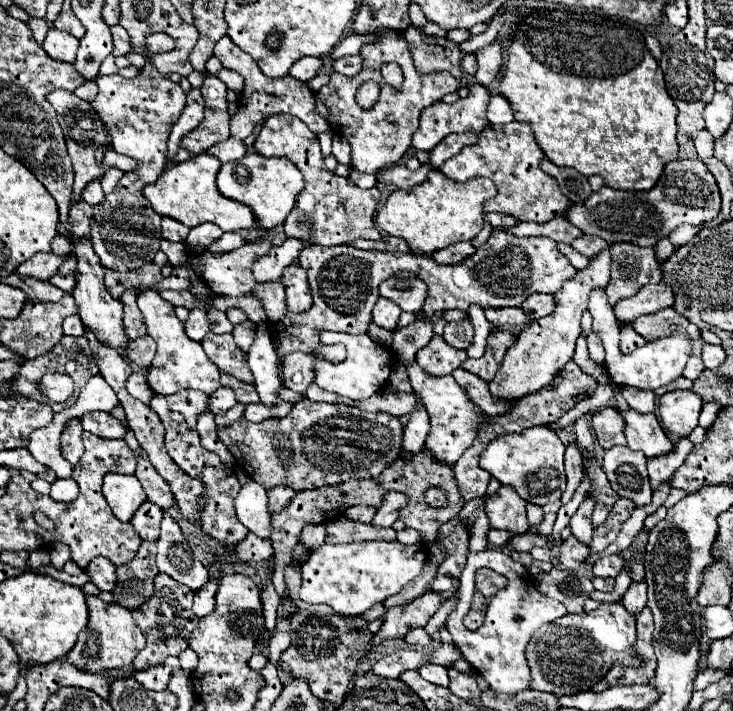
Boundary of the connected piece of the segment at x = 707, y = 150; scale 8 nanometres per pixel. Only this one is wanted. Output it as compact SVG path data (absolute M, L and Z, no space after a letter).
M708 130L696 132L696 134L692 136L692 142L694 142L694 148L696 148L696 152L698 152L698 156L700 156L702 160L706 160L706 158L712 156L712 144L714 144L714 138L712 138L712 134L710 134Z

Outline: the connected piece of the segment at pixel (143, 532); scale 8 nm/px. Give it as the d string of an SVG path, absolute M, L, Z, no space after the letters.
M146 500L136 514L132 516L130 524L134 526L134 530L140 534L142 540L158 540L160 536L160 522L162 522L162 508L156 506L154 502Z

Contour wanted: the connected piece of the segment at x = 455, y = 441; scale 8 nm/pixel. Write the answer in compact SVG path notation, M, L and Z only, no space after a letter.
M412 362L406 368L406 372L414 392L420 396L430 416L430 432L428 432L424 448L432 452L432 458L436 462L454 466L456 460L464 454L464 450L476 438L476 424L480 424L484 414L476 410L476 406L468 400L468 396L464 396L464 390L456 384L456 380L452 380L452 376L430 376L428 372L420 370L416 362Z

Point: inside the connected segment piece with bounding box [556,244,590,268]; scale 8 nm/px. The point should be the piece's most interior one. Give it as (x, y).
(577, 260)

